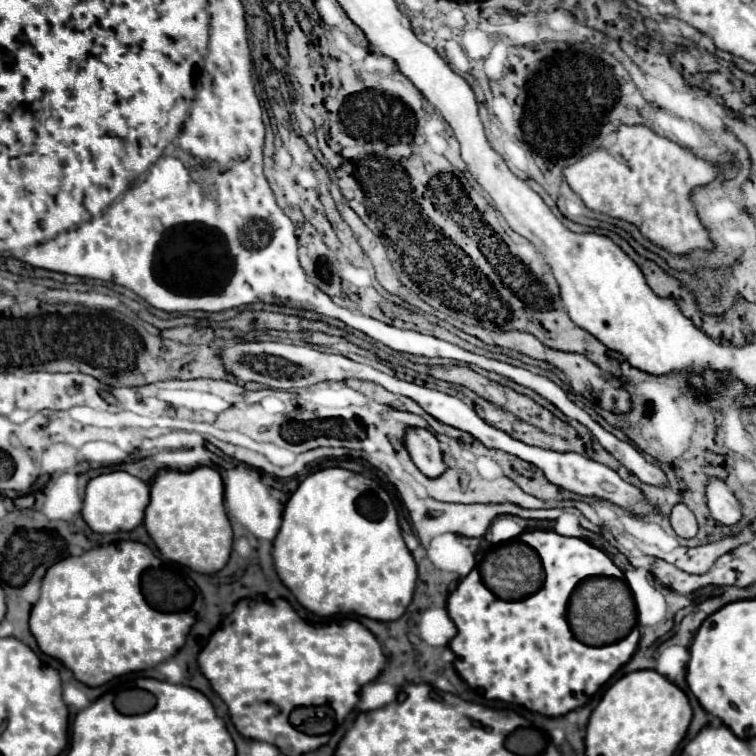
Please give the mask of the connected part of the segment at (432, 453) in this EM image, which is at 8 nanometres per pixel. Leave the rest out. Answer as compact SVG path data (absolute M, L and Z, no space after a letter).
M408 430L406 434L406 448L410 452L410 458L418 466L422 474L428 478L438 478L446 472L444 454L440 450L440 442L436 436L428 430Z

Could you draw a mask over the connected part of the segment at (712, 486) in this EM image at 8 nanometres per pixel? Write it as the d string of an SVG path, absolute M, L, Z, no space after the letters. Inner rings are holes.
M722 480L710 482L706 488L706 496L708 496L708 508L716 522L724 526L734 526L740 522L742 506Z

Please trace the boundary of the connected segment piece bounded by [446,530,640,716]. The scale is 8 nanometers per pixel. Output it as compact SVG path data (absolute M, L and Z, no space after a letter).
M536 530L524 532L520 540L538 552L546 572L544 586L522 602L502 602L482 584L476 568L462 578L446 602L446 610L458 628L458 634L450 640L450 650L456 654L454 668L470 688L482 688L488 700L520 704L542 716L564 716L584 706L632 658L640 632L634 628L622 642L600 648L578 642L566 622L566 606L574 586L590 576L622 578L624 574L604 550L580 538Z

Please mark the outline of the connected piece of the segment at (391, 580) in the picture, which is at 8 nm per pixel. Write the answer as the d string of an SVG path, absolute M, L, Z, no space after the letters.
M344 468L318 470L298 486L286 502L272 558L284 586L306 610L318 616L358 614L378 622L392 622L406 612L416 586L416 562L400 534L392 498L374 480Z

